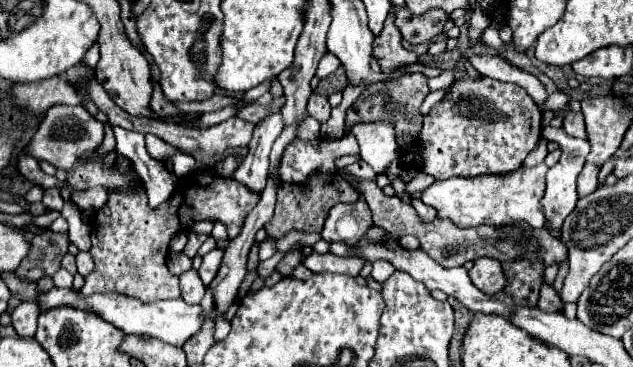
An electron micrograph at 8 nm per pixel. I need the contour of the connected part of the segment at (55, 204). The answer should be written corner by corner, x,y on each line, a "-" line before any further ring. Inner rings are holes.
48,188
48,190
44,192
42,202
44,202
44,206
50,208
50,210
62,210
62,206
64,206
64,198
62,198
62,194
60,194
58,188

